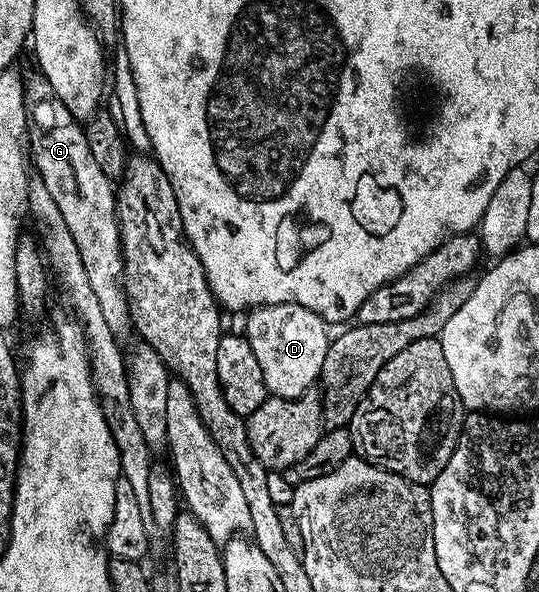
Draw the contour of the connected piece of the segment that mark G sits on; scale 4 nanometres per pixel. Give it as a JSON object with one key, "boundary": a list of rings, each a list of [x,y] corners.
{"boundary":[[[35,76],[29,79],[26,86],[28,106],[28,154],[32,159],[33,169],[44,180],[52,200],[56,200],[56,208],[60,208],[60,216],[64,216],[64,224],[68,224],[68,232],[72,232],[72,240],[76,240],[76,248],[80,252],[80,260],[84,260],[84,272],[91,283],[92,292],[100,305],[108,330],[116,340],[123,340],[132,332],[132,315],[130,301],[125,294],[122,258],[122,237],[118,232],[118,199],[115,183],[96,165],[92,152],[88,148],[86,131],[80,125],[79,119],[74,118],[68,108],[58,98],[54,97],[52,88],[45,78]]]}

